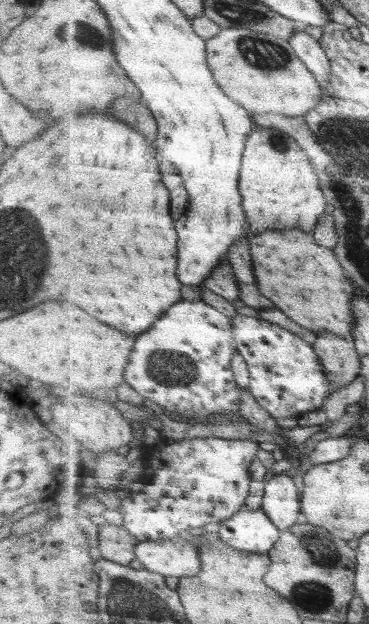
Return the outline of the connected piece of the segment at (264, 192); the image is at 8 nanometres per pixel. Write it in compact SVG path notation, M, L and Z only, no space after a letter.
M258 128L252 133L247 143L247 157L243 161L241 183L251 229L257 235L269 229L295 227L311 233L315 231L317 221L325 215L329 202L307 151L294 137L279 131L279 128Z

